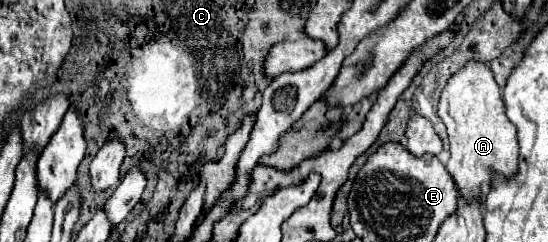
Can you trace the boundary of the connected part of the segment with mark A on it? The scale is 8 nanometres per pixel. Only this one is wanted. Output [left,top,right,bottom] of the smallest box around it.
[438,62,518,200]

